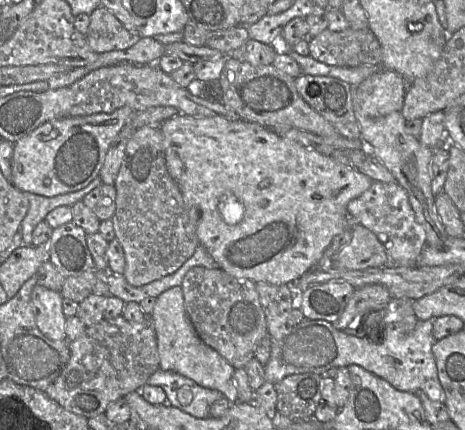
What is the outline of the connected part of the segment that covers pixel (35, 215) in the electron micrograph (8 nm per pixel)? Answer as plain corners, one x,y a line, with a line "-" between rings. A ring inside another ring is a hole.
98,176
83,189
58,196
44,197
30,192
23,192
29,201
29,210
20,227
23,245
32,245
32,233
34,228
37,224
45,220
49,212
59,206
72,207
76,202
82,201
89,192
101,185
102,180

